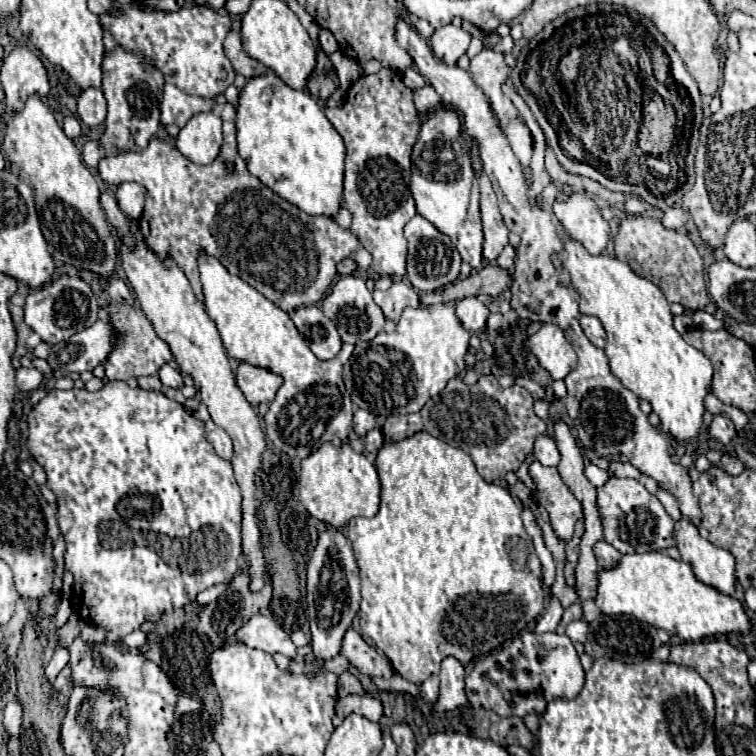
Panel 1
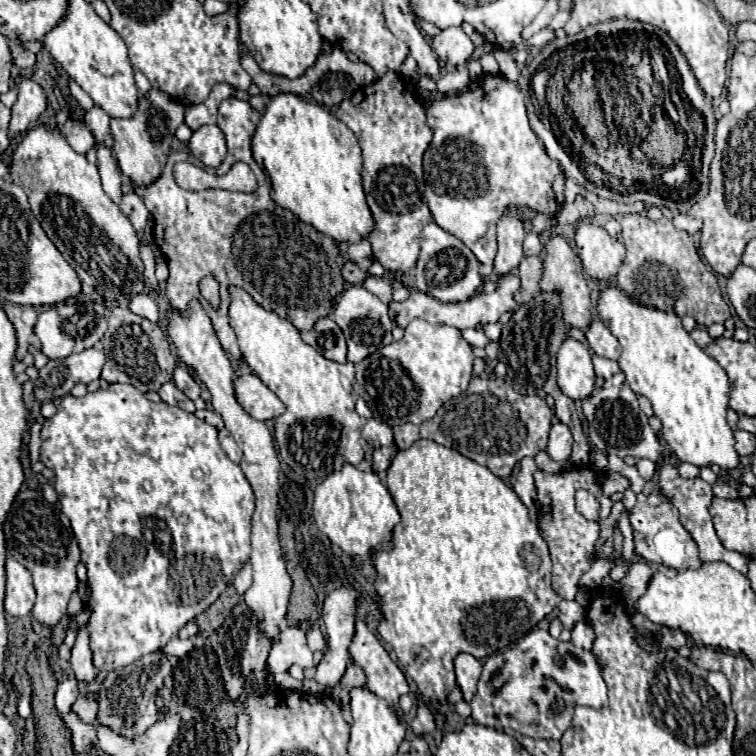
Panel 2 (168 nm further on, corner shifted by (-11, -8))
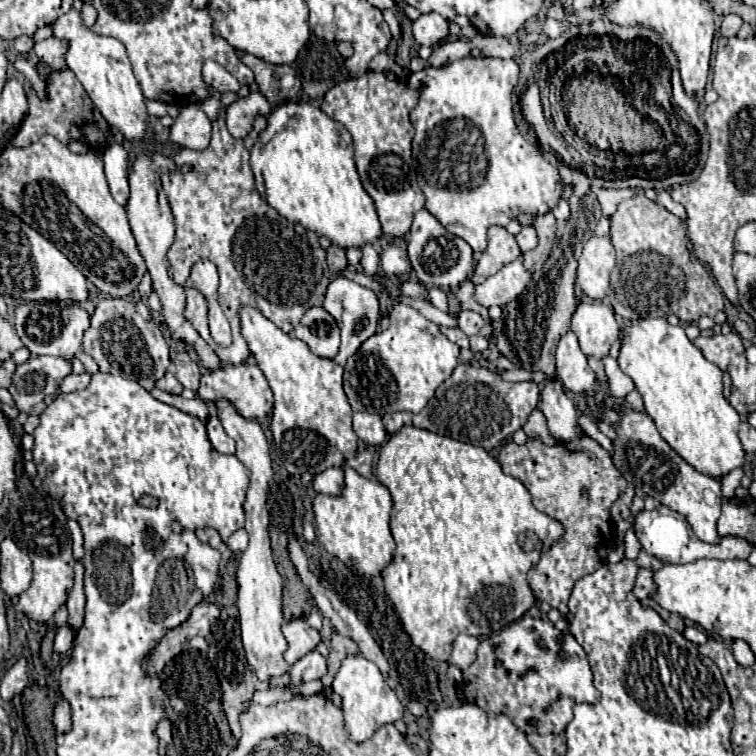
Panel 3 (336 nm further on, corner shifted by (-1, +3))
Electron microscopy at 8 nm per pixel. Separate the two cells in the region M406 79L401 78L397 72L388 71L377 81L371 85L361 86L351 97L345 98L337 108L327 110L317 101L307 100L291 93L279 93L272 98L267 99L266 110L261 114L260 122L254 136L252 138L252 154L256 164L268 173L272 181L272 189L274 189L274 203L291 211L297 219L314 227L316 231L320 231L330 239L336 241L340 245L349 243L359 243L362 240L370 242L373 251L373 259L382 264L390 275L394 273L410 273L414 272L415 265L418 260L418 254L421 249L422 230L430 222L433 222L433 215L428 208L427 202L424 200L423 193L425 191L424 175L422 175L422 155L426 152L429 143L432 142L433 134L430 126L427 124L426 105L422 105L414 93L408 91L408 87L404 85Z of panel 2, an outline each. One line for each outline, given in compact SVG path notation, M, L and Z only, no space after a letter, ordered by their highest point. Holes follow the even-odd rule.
M388 71L371 85L361 86L351 97L345 98L333 115L348 126L360 144L363 158L361 177L364 193L370 212L374 216L374 231L367 237L373 251L373 259L382 264L390 275L394 273L414 272L421 249L422 230L430 222L433 215L424 200L424 175L422 175L422 155L426 152L433 134L427 124L426 105L422 105L414 93L404 85L406 79L397 72Z
M279 93L267 99L266 110L252 138L256 164L268 173L274 189L274 203L291 211L297 219L314 227L340 245L367 240L374 231L374 216L366 201L361 171L363 158L360 144L345 123L317 101L291 93Z

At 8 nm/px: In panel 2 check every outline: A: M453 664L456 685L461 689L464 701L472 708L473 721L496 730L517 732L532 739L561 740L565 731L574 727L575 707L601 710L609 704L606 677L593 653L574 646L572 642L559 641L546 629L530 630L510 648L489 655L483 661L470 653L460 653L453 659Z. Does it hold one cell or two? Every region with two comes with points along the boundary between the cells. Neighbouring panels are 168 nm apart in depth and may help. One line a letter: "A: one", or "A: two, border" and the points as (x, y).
A: two, border (482, 661), (481, 673), (477, 680), (475, 693), (469, 703)

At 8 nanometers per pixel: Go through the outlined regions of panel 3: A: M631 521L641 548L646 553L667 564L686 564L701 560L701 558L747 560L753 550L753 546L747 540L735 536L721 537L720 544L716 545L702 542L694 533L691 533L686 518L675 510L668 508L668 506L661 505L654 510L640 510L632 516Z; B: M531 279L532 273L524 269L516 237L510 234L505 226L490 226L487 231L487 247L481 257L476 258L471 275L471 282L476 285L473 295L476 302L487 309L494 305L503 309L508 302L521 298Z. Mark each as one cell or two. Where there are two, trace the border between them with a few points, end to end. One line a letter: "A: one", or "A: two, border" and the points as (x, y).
A: one
B: two, border (520, 258), (518, 257), (504, 264), (476, 285)

